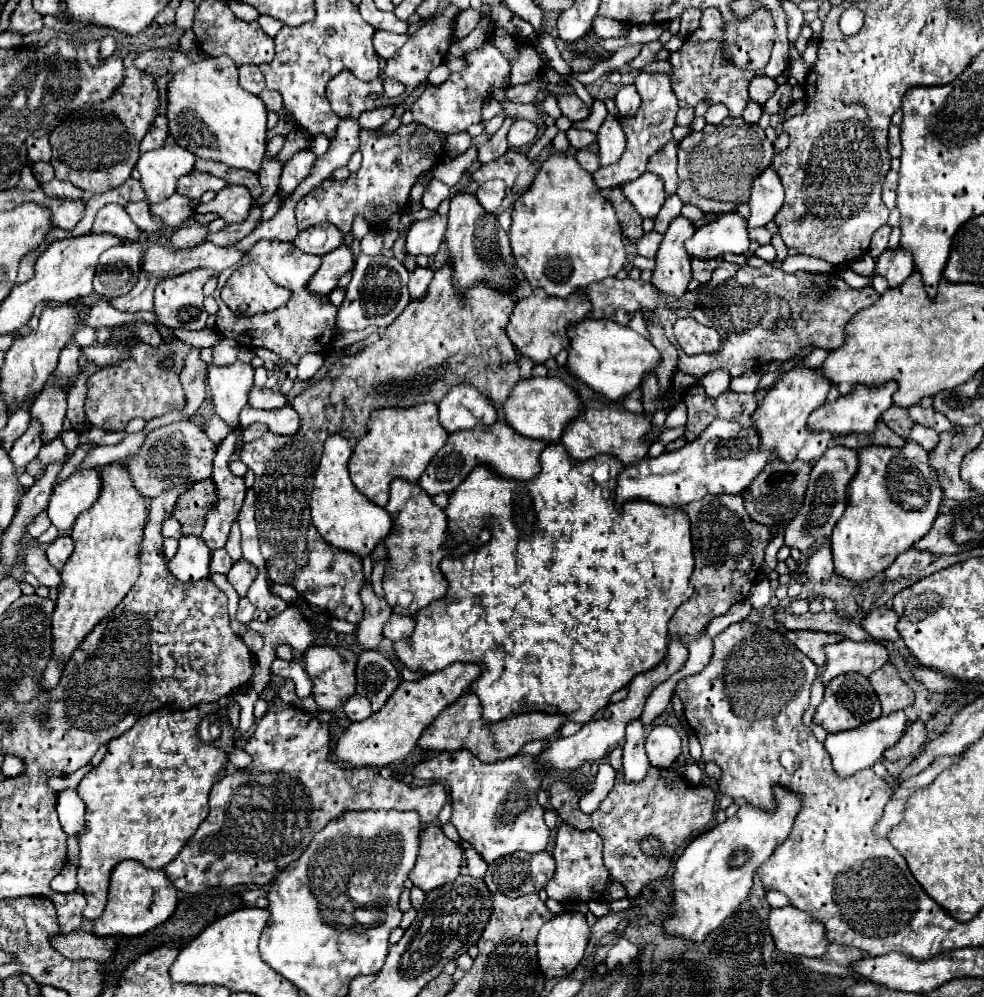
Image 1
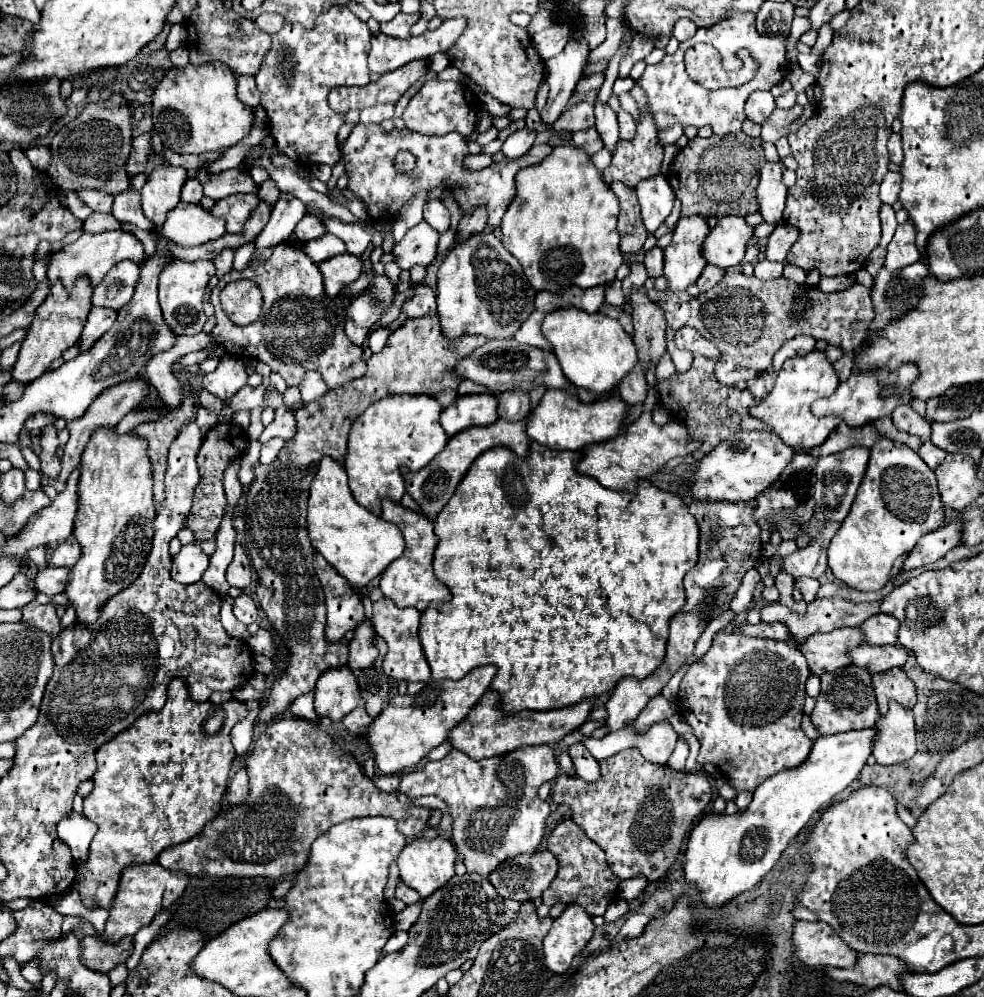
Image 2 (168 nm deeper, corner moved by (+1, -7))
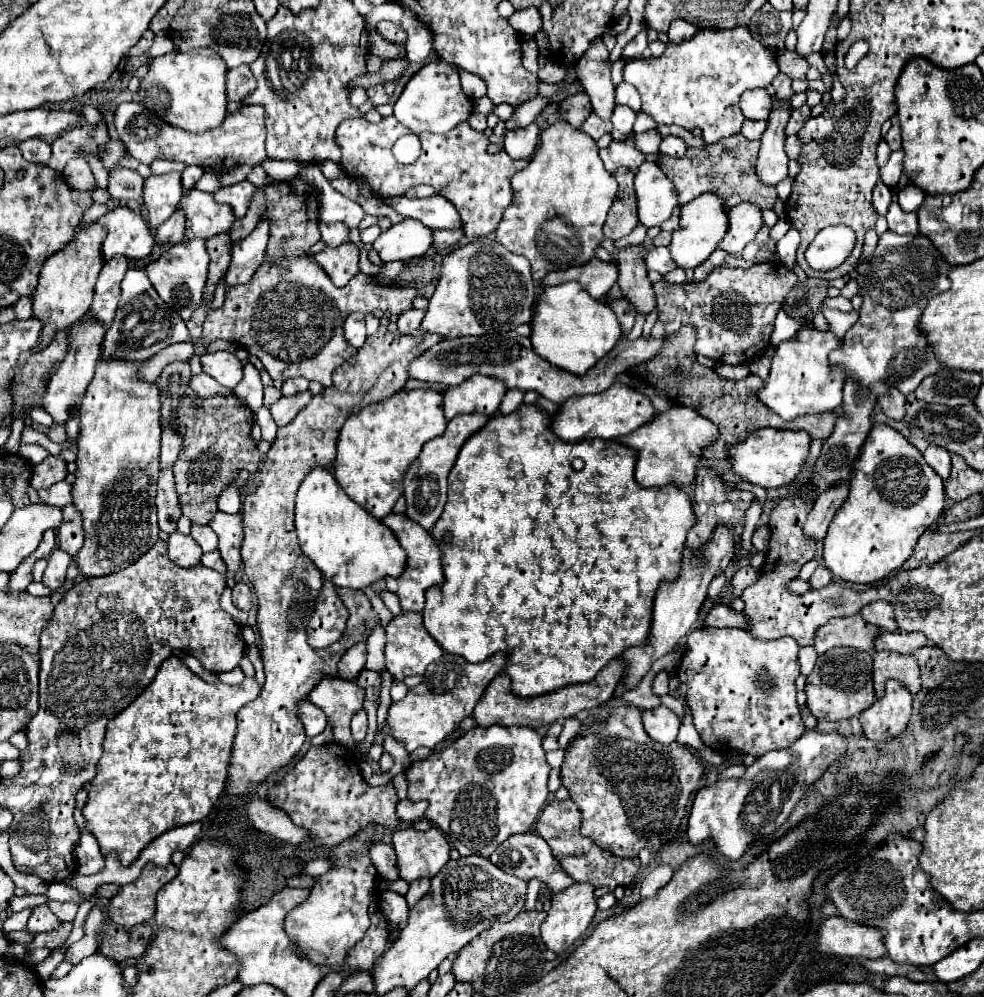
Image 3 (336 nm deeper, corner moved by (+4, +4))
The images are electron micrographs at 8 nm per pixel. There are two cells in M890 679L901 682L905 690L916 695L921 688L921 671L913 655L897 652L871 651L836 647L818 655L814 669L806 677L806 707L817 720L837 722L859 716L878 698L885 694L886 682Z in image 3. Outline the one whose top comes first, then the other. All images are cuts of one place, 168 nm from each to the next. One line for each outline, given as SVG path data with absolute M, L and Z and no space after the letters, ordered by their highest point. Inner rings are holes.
M836 647L818 655L814 669L806 677L806 707L817 720L837 722L859 716L875 702L873 652Z
M881 651L873 655L873 687L876 699L885 694L886 682L890 679L901 682L905 690L916 695L921 688L921 671L913 655Z

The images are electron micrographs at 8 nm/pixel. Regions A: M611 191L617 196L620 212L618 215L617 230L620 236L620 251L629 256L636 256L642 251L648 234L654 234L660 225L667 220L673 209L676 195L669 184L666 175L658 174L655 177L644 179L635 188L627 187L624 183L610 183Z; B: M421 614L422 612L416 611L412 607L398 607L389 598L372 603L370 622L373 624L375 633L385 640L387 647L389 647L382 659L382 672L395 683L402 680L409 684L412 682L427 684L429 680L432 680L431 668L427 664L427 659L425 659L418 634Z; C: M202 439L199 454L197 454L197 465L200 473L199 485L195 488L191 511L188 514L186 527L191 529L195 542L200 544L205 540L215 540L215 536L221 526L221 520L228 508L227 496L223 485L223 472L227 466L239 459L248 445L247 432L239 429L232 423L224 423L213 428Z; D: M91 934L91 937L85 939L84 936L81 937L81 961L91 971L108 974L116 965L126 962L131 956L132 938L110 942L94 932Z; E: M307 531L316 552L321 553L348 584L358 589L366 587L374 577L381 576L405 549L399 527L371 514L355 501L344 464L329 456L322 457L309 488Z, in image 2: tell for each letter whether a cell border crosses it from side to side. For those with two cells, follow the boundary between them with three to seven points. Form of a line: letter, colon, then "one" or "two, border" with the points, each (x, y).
A: two, border (634, 188), (641, 220), (648, 233)
B: one
C: one
D: one
E: one

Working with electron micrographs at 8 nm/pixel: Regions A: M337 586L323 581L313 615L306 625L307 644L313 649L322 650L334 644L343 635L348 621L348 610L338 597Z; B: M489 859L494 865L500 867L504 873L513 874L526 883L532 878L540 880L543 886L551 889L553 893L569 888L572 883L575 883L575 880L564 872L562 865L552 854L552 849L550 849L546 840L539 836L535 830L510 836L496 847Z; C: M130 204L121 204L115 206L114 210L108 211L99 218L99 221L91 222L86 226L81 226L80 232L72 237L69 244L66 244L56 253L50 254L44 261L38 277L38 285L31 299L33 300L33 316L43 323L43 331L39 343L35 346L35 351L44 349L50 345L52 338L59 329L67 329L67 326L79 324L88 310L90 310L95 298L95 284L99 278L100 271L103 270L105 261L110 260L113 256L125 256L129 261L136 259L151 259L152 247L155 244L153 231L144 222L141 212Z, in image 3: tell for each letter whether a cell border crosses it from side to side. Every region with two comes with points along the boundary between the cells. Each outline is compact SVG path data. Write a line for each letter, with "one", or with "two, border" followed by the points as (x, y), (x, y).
A: one
B: one
C: two, border (99, 220), (106, 230), (104, 239), (100, 244), (100, 254), (105, 260)

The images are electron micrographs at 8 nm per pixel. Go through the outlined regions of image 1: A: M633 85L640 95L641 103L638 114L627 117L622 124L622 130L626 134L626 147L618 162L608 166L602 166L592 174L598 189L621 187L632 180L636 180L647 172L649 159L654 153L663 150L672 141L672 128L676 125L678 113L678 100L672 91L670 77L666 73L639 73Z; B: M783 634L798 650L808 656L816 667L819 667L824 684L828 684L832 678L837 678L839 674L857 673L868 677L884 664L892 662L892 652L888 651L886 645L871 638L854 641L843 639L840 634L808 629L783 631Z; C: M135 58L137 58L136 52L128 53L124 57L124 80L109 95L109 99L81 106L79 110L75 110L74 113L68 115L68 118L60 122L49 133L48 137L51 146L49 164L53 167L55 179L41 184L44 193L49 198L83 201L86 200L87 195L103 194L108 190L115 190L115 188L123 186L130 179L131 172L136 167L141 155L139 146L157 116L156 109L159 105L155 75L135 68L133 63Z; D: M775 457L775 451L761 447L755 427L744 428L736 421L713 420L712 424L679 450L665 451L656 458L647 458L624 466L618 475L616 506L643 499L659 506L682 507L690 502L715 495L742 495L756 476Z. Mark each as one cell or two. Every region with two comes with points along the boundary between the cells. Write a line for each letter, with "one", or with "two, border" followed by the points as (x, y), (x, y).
A: one
B: two, border (842, 638), (840, 641), (830, 643), (824, 649), (826, 660), (821, 671)
C: two, border (55, 179), (71, 181), (86, 195)
D: one

